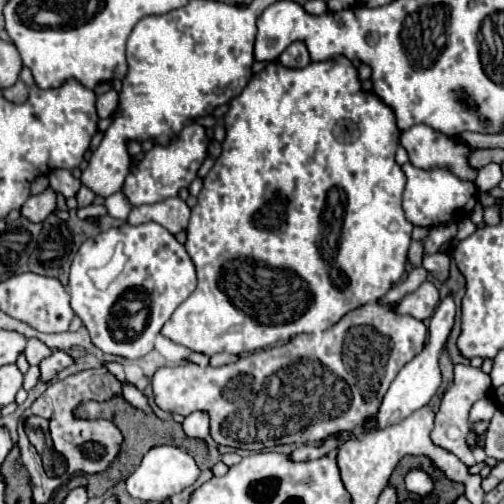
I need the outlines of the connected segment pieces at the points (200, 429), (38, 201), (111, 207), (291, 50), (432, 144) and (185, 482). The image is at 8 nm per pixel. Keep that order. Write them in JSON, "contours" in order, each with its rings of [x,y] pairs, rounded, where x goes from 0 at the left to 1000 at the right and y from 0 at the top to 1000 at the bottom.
{"contours":[[[[389,815],[389,819],[377,819],[369,831],[365,831],[365,859],[373,867],[385,867],[385,871],[405,871],[413,859],[417,859],[417,847],[413,847],[413,823],[405,815]]],[[[91,375],[79,387],[63,387],[48,411],[44,411],[44,427],[56,431],[60,438],[87,438],[103,419],[111,419],[111,379],[107,375]]],[[[226,383],[226,387],[218,387],[218,391],[210,391],[210,415],[214,415],[214,423],[226,431],[226,435],[242,435],[242,438],[250,438],[254,435],[254,423],[258,423],[258,403],[250,399],[250,391],[242,387],[242,383]]],[[[595,81],[579,85],[579,89],[556,109],[556,125],[560,125],[563,133],[571,133],[571,137],[599,137],[599,133],[607,133],[607,129],[615,125],[611,117],[615,117],[615,113],[611,113],[611,101],[607,101],[603,85],[595,85]]],[[[825,248],[798,264],[794,288],[810,300],[813,323],[829,335],[857,339],[865,331],[889,331],[889,339],[913,355],[944,359],[948,335],[929,323],[937,292],[905,268],[889,272],[873,268],[873,260],[857,260],[857,252]]],[[[321,883],[321,887],[302,887],[286,903],[274,931],[250,950],[250,970],[262,986],[278,994],[325,994],[345,978],[357,978],[365,966],[381,962],[393,950],[393,942],[397,942],[397,931],[373,899],[365,899],[353,887]]]]}

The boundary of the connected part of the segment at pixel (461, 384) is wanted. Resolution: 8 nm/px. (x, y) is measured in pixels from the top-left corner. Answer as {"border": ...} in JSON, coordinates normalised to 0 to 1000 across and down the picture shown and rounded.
{"border":[[[905,724],[901,728],[901,764],[881,780],[881,788],[877,788],[877,800],[873,800],[873,812],[869,812],[869,819],[865,819],[865,835],[861,835],[861,851],[857,851],[857,859],[853,859],[853,867],[865,875],[865,879],[877,879],[881,871],[877,867],[885,867],[889,875],[885,875],[885,887],[897,895],[897,899],[905,899],[905,863],[913,863],[909,867],[909,879],[913,879],[913,915],[921,915],[925,923],[944,923],[944,911],[940,911],[940,903],[937,903],[937,895],[929,891],[929,883],[925,883],[925,863],[929,863],[929,815],[933,815],[933,808],[937,808],[937,800],[940,796],[948,796],[948,792],[956,792],[956,788],[968,788],[968,780],[972,780],[972,748],[964,744],[964,740],[956,740],[956,732],[940,732],[940,728],[933,728],[933,724]]]}

